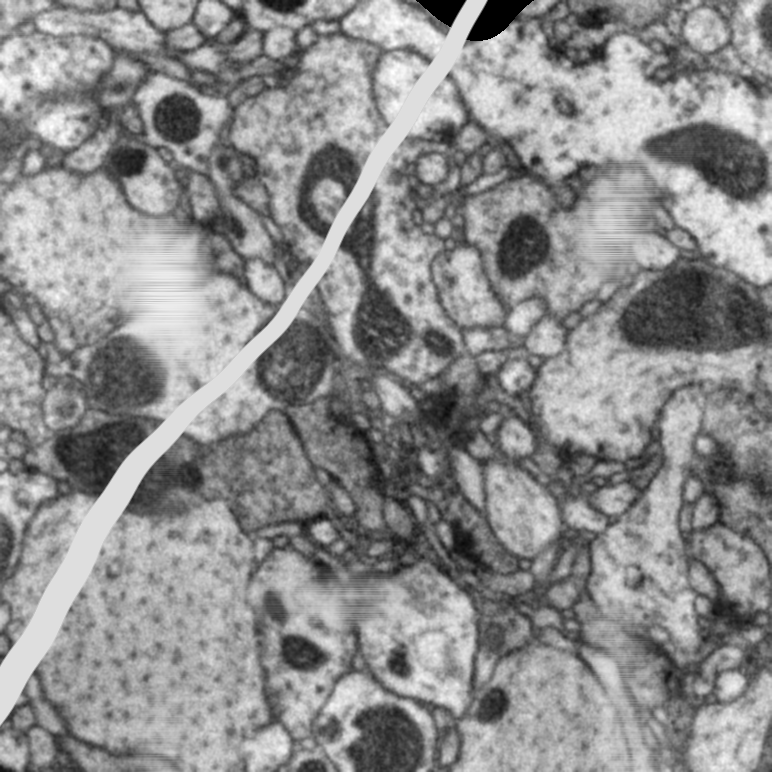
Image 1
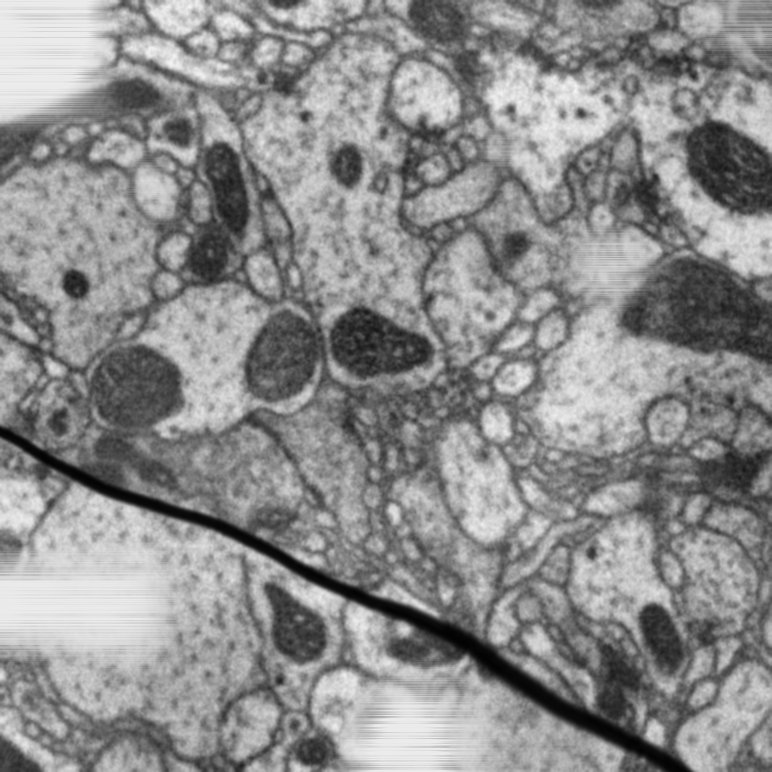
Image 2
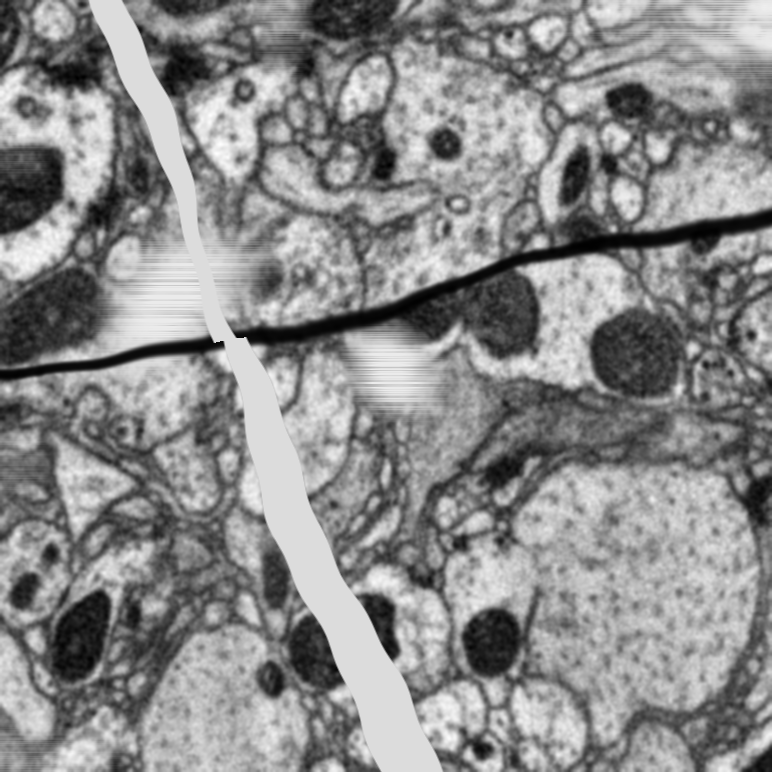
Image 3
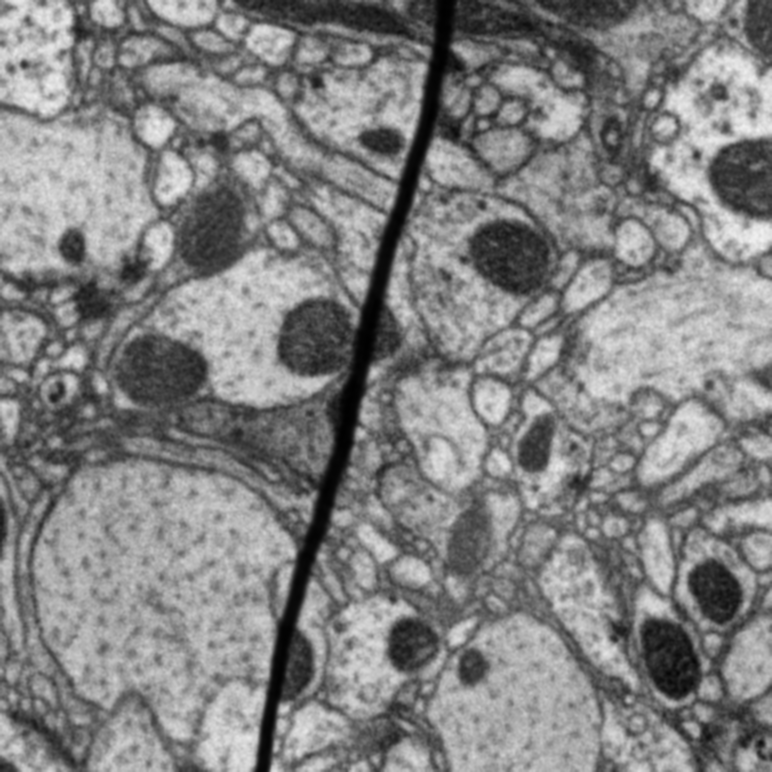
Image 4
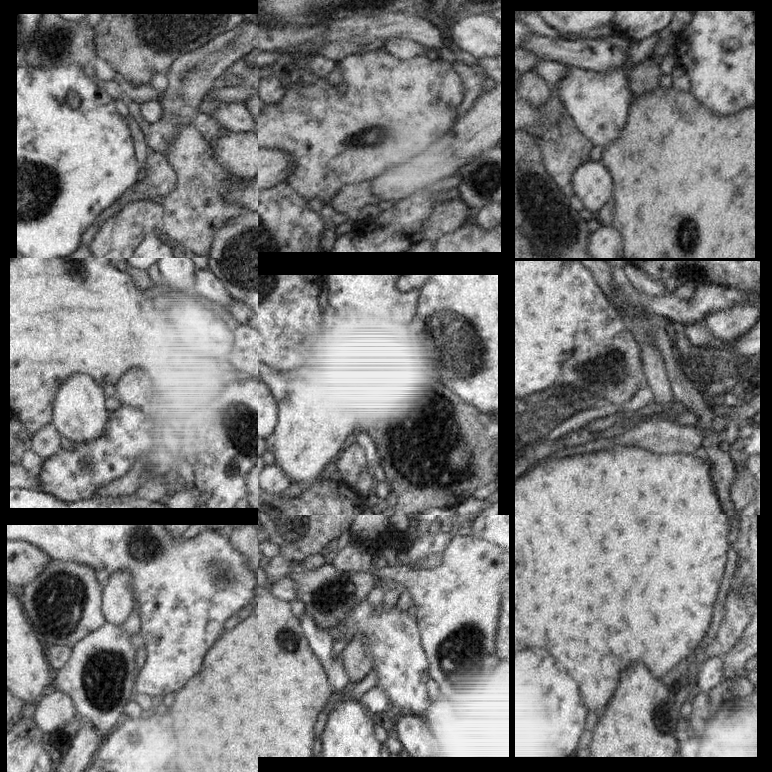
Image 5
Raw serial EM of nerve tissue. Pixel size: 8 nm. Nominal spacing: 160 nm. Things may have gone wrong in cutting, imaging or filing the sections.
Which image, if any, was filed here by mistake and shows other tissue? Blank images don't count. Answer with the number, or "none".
none

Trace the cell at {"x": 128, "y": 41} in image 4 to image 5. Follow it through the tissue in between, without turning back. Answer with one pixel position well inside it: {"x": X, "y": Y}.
{"x": 592, "y": 55}

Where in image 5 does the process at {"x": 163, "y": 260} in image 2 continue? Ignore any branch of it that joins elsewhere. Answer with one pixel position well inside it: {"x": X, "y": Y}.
{"x": 607, "y": 246}

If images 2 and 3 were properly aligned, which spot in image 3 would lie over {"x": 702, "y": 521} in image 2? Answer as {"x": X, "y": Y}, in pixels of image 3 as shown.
{"x": 42, "y": 509}

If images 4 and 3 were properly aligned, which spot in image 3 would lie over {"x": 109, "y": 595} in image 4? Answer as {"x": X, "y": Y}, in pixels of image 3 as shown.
{"x": 681, "y": 583}

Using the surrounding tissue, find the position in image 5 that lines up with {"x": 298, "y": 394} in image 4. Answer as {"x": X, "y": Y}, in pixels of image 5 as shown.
{"x": 480, "y": 407}

